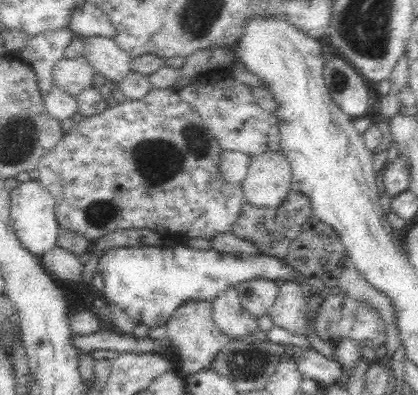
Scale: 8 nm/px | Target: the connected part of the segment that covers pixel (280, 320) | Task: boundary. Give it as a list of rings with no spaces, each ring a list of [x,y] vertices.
[[[287,281],[278,288],[276,302],[269,308],[268,315],[274,325],[307,338],[307,305],[299,284]]]

